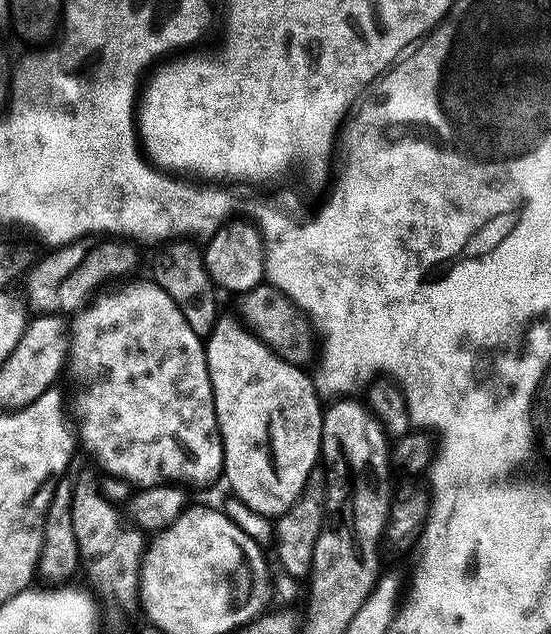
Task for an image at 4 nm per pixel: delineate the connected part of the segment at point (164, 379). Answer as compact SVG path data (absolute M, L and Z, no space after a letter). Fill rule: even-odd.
M148 283L148 285L131 285L120 293L113 293L109 297L100 296L97 300L94 300L87 308L84 308L82 312L74 318L73 321L73 334L72 343L69 350L69 357L72 362L76 361L79 364L81 372L87 376L87 390L83 393L83 398L79 401L79 429L77 425L77 437L83 445L92 453L93 456L99 460L99 465L104 470L104 474L112 477L119 477L121 480L130 481L135 487L146 487L149 485L166 485L168 483L182 483L184 486L192 487L191 485L207 485L210 481L220 480L223 473L223 440L219 434L219 424L217 423L217 411L215 410L215 400L213 399L213 387L211 386L211 380L209 379L209 367L207 366L207 347L204 338L197 335L197 331L193 331L193 327L189 327L189 323L185 323L185 315L181 315L181 311L177 307L177 303L173 303L173 299L169 299L169 295L160 285L154 283Z

